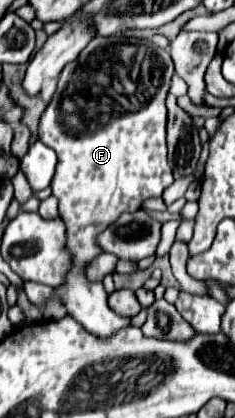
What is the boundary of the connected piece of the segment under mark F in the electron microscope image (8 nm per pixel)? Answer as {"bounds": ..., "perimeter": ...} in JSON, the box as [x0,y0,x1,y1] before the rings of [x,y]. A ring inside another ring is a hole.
{"bounds":[39,37,173,337],"perimeter":[[[93,37],[91,43],[79,53],[77,61],[67,63],[59,75],[57,91],[45,109],[39,123],[39,139],[57,153],[57,171],[53,177],[53,195],[59,199],[59,215],[67,227],[65,249],[71,253],[71,269],[65,275],[65,283],[55,287],[49,299],[63,301],[67,313],[79,321],[87,331],[99,337],[129,327],[129,319],[117,315],[107,305],[107,293],[101,281],[89,281],[85,275],[87,265],[101,255],[97,247],[97,235],[105,231],[125,211],[137,211],[149,197],[161,197],[161,193],[173,183],[173,173],[167,163],[165,125],[167,107],[165,97],[173,77],[173,61],[165,49],[147,45],[141,39],[129,37]]]}

